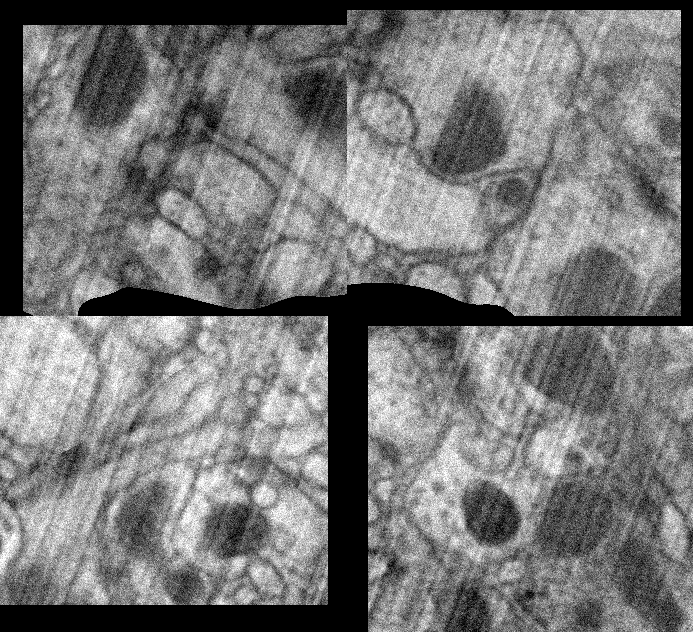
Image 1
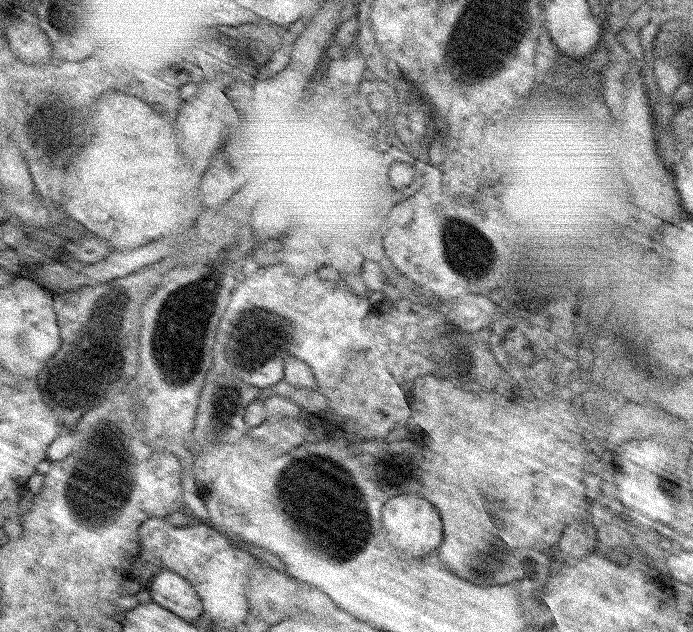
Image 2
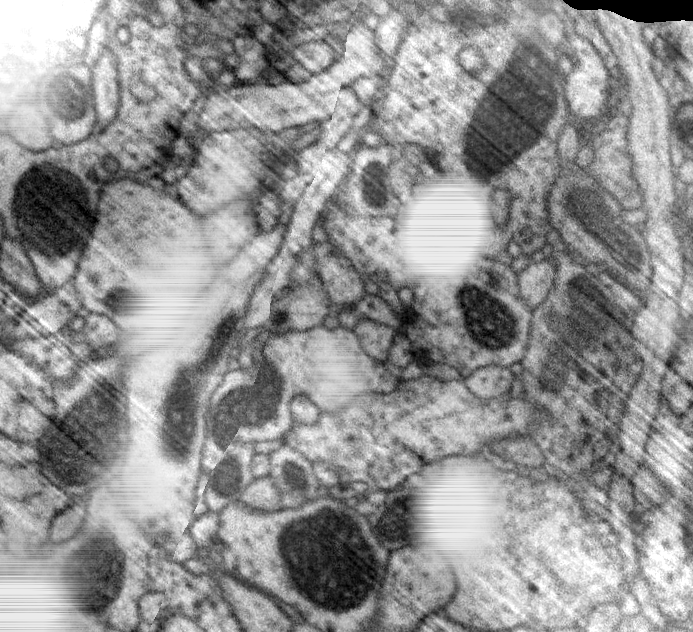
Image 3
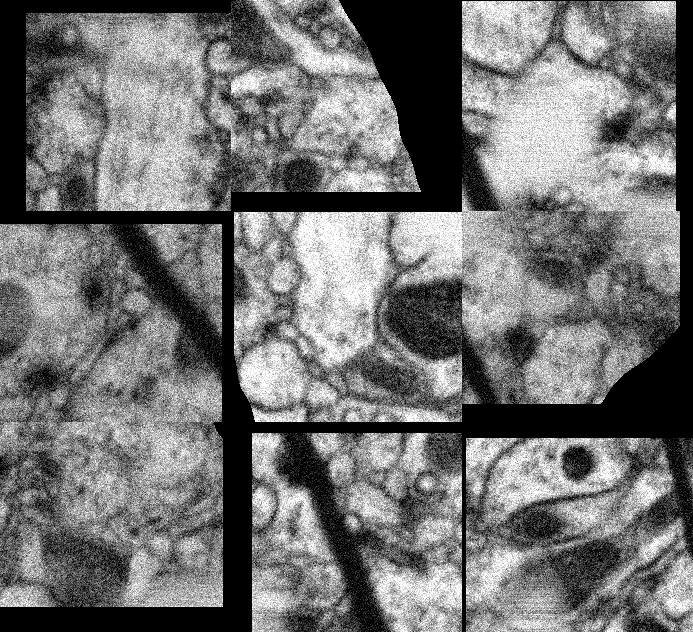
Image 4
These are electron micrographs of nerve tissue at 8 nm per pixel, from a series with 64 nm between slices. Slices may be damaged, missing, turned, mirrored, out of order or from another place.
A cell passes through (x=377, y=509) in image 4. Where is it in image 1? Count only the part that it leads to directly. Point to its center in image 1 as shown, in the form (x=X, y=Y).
(x=294, y=442)

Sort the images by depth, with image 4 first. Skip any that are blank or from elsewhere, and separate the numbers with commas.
4, 1, 2, 3

